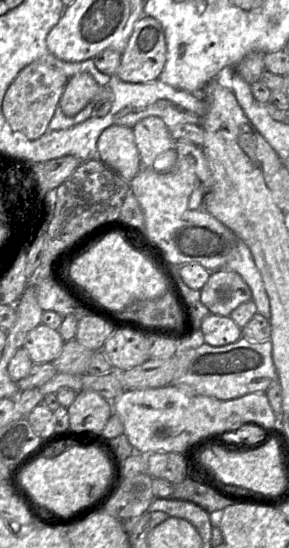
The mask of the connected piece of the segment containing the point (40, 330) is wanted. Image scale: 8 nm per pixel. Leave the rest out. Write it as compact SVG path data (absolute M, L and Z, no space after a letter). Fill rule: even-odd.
M40 324L29 332L23 348L33 363L48 363L59 356L64 343L58 330Z

